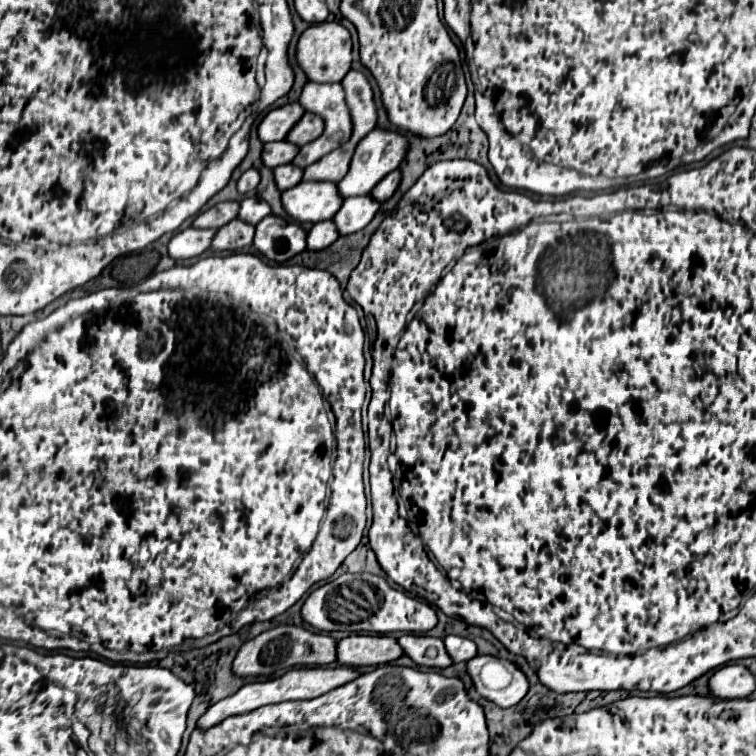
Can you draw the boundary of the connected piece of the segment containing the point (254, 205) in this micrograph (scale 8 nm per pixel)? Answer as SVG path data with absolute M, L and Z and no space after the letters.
M246 198L246 200L240 202L238 218L244 220L244 222L250 222L250 224L256 226L262 218L266 218L270 214L272 214L272 210L262 198Z

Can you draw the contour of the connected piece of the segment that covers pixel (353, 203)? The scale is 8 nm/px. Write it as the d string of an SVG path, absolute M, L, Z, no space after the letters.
M354 196L346 198L342 208L338 210L338 216L334 216L334 222L338 224L338 230L342 236L362 230L370 224L374 214L378 212L380 202L372 196Z

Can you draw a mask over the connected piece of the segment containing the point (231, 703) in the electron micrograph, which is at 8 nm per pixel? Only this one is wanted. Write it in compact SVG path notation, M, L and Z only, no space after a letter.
M316 666L316 668L294 668L294 670L286 672L284 676L264 680L264 682L248 682L238 692L234 692L232 696L226 696L220 702L212 704L198 718L196 728L208 730L212 726L218 726L228 716L246 714L246 712L252 712L252 710L256 710L260 706L266 706L266 704L278 704L278 702L286 702L286 700L312 700L312 698L318 698L318 696L322 696L322 694L326 694L326 692L330 692L334 688L340 688L342 684L348 684L348 682L356 680L358 676L360 676L360 672L356 668L350 668L350 666L336 666L336 668Z

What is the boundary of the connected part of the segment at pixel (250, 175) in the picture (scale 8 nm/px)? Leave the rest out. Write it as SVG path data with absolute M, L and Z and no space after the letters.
M250 168L250 170L246 170L246 172L242 174L242 178L238 180L238 192L240 192L240 194L250 192L250 190L254 190L254 188L258 186L258 182L260 182L260 172L254 170L254 168Z

